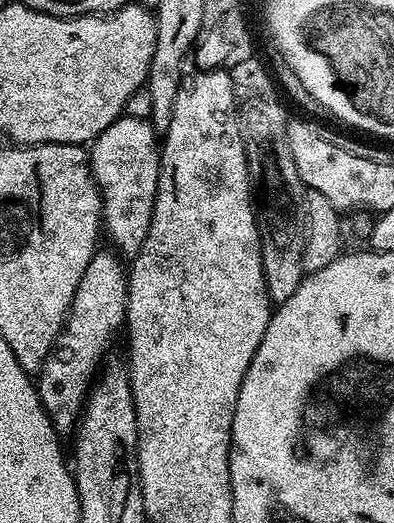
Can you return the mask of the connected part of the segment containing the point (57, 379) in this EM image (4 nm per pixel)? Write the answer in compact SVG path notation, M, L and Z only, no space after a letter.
M100 248L89 259L89 267L85 267L85 275L77 283L73 303L63 320L63 329L37 374L39 398L60 435L70 434L78 426L83 402L104 364L103 356L111 349L115 329L122 330L127 319L128 270L122 265L120 254L107 249Z

